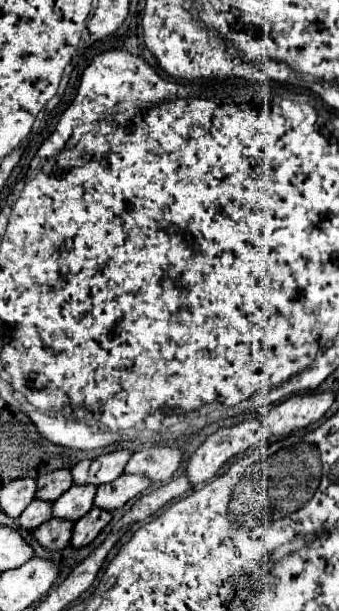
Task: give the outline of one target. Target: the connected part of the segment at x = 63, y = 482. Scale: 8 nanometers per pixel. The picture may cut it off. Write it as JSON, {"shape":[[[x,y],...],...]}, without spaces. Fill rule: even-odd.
{"shape":[[[57,469],[57,471],[51,471],[47,475],[41,475],[37,479],[35,499],[55,501],[69,489],[69,485],[73,485],[73,481],[69,477],[69,469]]]}

